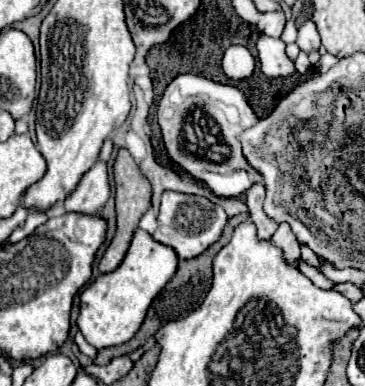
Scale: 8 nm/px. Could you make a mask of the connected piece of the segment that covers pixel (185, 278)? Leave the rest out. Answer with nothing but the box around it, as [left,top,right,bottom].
[94,213,248,365]

